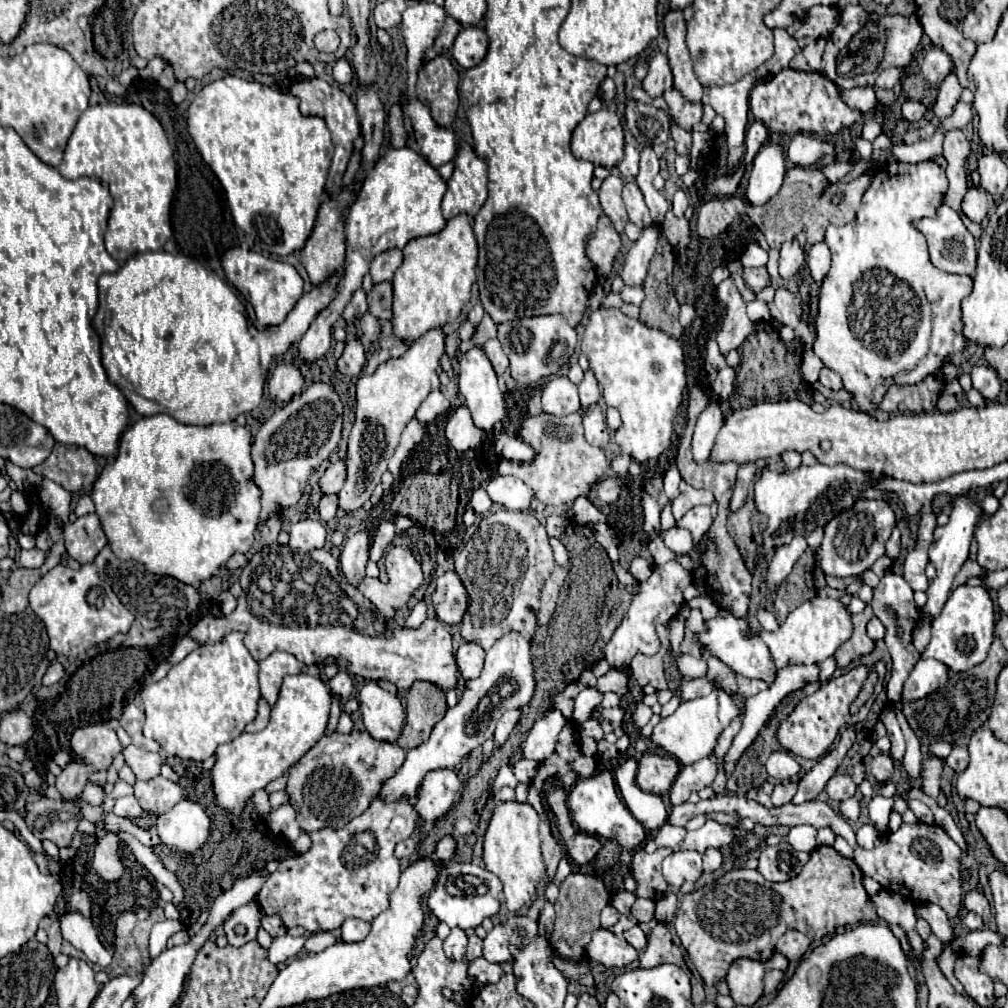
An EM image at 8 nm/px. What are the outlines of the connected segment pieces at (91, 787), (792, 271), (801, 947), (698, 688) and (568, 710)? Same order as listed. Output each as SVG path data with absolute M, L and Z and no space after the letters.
M89 783L83 791L83 797L85 797L85 801L89 801L93 805L101 805L103 803L103 787L97 783Z
M797 241L783 243L781 257L779 257L779 275L783 279L791 279L793 275L797 275L797 271L801 269L803 263L805 263L805 257L803 257L799 243Z
M787 931L777 941L777 951L783 953L789 961L799 961L811 947L811 941L799 931Z
M693 679L681 687L681 701L703 697L703 695L709 695L711 691L713 691L713 683L709 683L707 679Z
M575 681L567 685L563 691L559 691L555 697L553 697L553 707L549 711L561 711L567 719L571 717L573 713L573 703L575 703L575 697L587 686Z

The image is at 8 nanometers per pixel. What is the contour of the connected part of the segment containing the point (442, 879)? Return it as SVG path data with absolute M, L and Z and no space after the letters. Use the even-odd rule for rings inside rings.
M451 861L451 863L447 863L447 865L441 869L435 887L433 887L431 893L427 895L427 905L429 905L429 909L433 911L433 915L435 915L439 921L447 923L451 929L453 929L453 927L461 927L461 929L465 931L465 929L475 929L475 927L479 927L485 917L493 917L493 915L499 913L499 895L501 895L501 891L503 891L501 881L499 881L497 875L493 875L491 871L487 871L487 869L483 869L483 867L475 865L475 863ZM457 875L475 875L475 877L483 879L483 883L487 885L487 893L485 893L485 895L475 895L475 897L453 897L453 895L449 895L447 889L445 889L447 879L449 879L449 877L457 877Z

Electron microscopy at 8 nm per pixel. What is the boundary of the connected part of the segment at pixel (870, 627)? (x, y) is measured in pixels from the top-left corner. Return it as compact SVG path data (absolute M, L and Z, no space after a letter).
M873 617L869 623L867 623L867 635L871 637L871 639L883 639L883 635L885 635L885 627L881 625L881 621L877 619L877 617Z

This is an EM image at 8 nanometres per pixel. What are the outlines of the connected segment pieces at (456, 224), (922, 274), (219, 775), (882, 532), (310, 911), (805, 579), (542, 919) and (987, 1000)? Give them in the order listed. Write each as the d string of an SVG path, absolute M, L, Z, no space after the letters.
M455 215L447 221L445 229L423 237L423 239L411 239L403 249L403 263L395 271L393 279L393 329L399 339L419 339L429 329L443 327L447 323L453 323L465 303L471 297L471 287L475 283L475 267L477 267L477 241L471 229L471 221L467 215Z
M921 161L921 163L889 163L887 167L875 171L875 177L873 177L873 183L871 187L865 191L863 199L861 199L861 207L857 211L857 217L855 221L843 225L843 227L835 227L835 225L829 225L827 227L827 235L825 235L825 243L829 245L831 249L831 255L833 255L833 261L831 261L831 271L827 273L827 277L823 279L823 285L821 285L821 295L819 295L819 315L817 315L817 321L815 321L815 329L817 329L817 339L813 343L813 351L819 355L819 359L831 369L831 371L837 371L843 379L843 387L845 391L851 393L851 401L857 405L857 411L865 411L867 415L875 415L881 399L885 397L887 389L891 385L913 385L913 383L919 383L923 381L927 375L933 375L941 363L945 361L947 355L957 353L957 351L963 351L963 347L969 343L961 331L961 301L969 295L969 291L973 289L973 281L971 277L967 275L951 275L951 273L945 273L937 267L933 267L933 263L929 261L929 253L927 253L927 241L925 237L915 229L913 221L915 219L921 219L921 217L931 217L935 215L935 209L943 203L943 197L945 197L945 191L947 191L947 177L945 177L945 171L935 165L933 161Z
M307 673L287 675L281 685L279 699L271 709L269 725L257 733L241 733L231 743L217 747L217 759L211 769L217 805L239 817L257 789L265 789L267 783L287 773L287 769L323 737L329 719L329 707L331 691L321 677Z
M859 499L857 503L853 503L853 507L849 507L849 511L843 511L841 515L833 517L827 525L825 525L825 537L821 541L819 547L819 567L825 575L833 575L833 577L853 577L853 575L861 575L865 569L869 569L881 555L885 555L885 543L891 537L891 531L895 527L895 513L889 507L887 501L883 499Z
M405 797L393 803L375 799L357 819L351 819L345 827L323 827L321 831L313 831L311 849L307 853L283 859L279 867L269 875L269 879L259 891L259 905L267 915L279 915L285 927L301 925L309 933L335 931L349 917L373 921L381 911L389 907L387 893L391 893L399 883L401 873L399 859L393 855L393 849L399 841L409 839L413 831L415 831L415 797Z
M807 547L807 551L797 559L791 575L781 583L781 587L775 595L773 611L775 611L779 625L787 619L787 615L795 607L799 607L803 601L809 601L811 597L815 597L813 567L815 567L815 557L813 557L813 551Z
M545 903L541 915L539 915L539 935L549 939L549 935L553 933L553 921L555 921L555 911L551 903Z
M959 954L955 960L953 973L963 989L981 1005L993 1005L993 981L979 971L981 958L968 954Z

